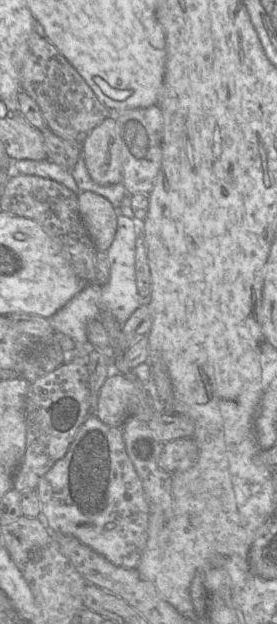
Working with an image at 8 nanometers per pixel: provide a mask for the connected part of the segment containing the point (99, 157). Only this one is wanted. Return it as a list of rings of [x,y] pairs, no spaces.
[[[115,117],[99,124],[84,142],[82,157],[90,177],[99,185],[123,183],[120,138]]]

